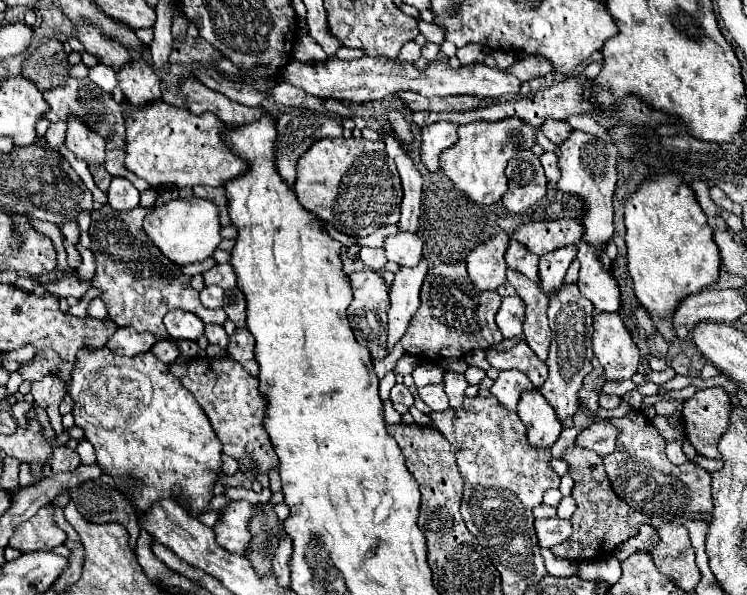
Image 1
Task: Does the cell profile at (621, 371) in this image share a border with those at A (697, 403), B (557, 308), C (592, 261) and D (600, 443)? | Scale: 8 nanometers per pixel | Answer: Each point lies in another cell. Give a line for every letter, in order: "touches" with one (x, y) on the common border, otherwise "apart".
A: apart
B: touches (591, 336)
C: touches (606, 311)
D: apart

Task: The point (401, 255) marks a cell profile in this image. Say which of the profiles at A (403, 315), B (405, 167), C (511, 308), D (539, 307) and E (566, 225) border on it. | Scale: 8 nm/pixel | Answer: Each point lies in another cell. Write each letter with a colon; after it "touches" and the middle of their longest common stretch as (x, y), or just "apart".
A: touches (412, 266)
B: touches (408, 231)
C: apart
D: apart
E: apart

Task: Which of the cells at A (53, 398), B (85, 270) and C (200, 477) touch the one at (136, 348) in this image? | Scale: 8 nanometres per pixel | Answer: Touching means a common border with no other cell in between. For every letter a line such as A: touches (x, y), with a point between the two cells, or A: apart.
A: apart
B: apart
C: touches (124, 355)

